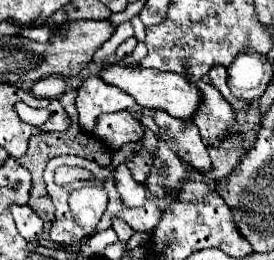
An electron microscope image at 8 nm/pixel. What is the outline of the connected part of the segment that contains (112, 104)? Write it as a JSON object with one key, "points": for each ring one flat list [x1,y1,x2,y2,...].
{"points":[[96,75,86,77,78,87,76,109,80,125,86,131,94,129,98,115,116,113,130,107,134,107,134,99,130,99,130,95,126,95,118,87,102,83,102,79]]}

